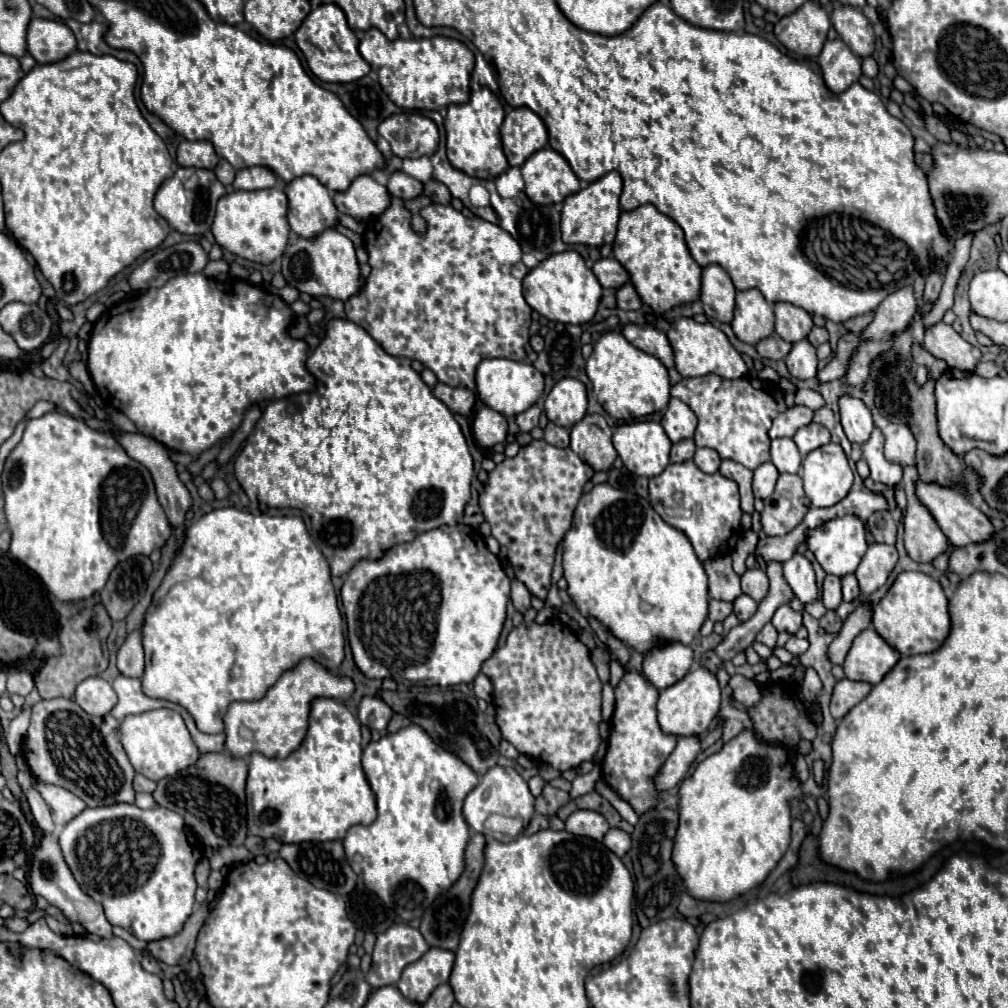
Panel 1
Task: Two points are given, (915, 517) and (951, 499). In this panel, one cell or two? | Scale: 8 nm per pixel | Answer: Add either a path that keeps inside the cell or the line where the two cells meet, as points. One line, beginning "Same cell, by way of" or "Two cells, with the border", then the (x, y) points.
Two cells, with the border (918, 480), (916, 486), (918, 498), (930, 510), (938, 526), (940, 526), (942, 532), (951, 543)

